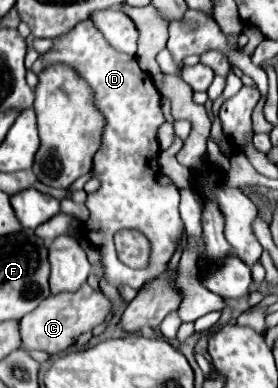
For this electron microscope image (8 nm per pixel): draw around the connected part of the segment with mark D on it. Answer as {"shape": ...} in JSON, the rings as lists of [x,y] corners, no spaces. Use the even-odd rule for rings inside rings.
{"shape":[[[90,19],[80,21],[72,31],[54,39],[52,49],[42,55],[42,65],[46,69],[48,65],[56,65],[56,63],[72,67],[92,87],[94,103],[106,119],[106,125],[104,125],[104,131],[102,131],[102,143],[100,143],[100,149],[93,158],[92,167],[94,177],[100,181],[100,189],[96,193],[90,193],[88,199],[86,199],[86,207],[90,211],[90,217],[84,221],[86,239],[100,251],[102,265],[104,265],[104,277],[110,285],[114,285],[114,287],[130,285],[134,289],[140,289],[146,279],[152,279],[166,269],[170,257],[176,251],[176,241],[186,231],[184,221],[182,221],[180,211],[178,211],[178,203],[180,203],[178,187],[174,187],[174,185],[162,187],[156,181],[156,177],[160,173],[160,167],[158,167],[160,149],[158,149],[156,133],[158,133],[158,127],[164,123],[164,115],[162,115],[162,109],[160,109],[160,93],[154,87],[150,75],[146,75],[138,67],[136,57],[112,49],[112,45],[108,45],[104,35],[100,33],[100,29]],[[120,229],[138,229],[150,239],[150,243],[152,243],[152,263],[150,263],[148,269],[136,271],[136,269],[130,269],[130,267],[126,267],[124,263],[118,261],[116,249],[114,249],[114,233],[120,231]]]}

